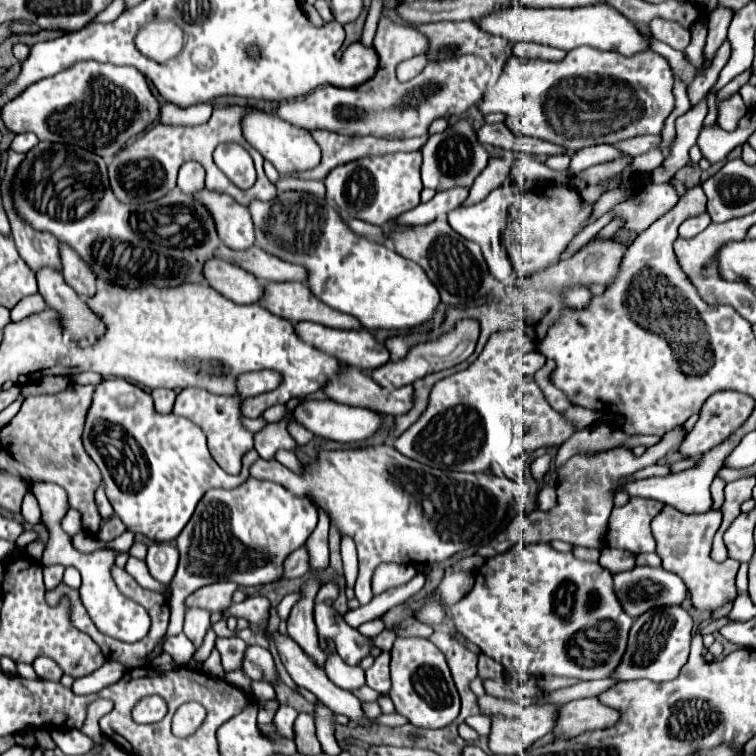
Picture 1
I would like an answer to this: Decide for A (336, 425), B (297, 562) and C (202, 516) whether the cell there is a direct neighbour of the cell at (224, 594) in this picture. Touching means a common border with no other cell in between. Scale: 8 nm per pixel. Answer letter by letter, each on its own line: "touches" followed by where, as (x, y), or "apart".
A: apart
B: apart
C: touches (208, 585)

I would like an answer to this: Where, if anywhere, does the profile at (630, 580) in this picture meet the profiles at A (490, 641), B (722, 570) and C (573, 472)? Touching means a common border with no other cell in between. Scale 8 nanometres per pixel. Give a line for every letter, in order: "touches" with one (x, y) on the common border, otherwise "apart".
A: touches (619, 601)
B: touches (679, 577)
C: apart

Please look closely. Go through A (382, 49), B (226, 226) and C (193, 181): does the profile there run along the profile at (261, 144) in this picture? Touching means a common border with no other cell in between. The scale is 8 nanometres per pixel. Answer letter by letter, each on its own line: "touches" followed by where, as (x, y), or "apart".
A: touches (292, 123)
B: apart
C: apart

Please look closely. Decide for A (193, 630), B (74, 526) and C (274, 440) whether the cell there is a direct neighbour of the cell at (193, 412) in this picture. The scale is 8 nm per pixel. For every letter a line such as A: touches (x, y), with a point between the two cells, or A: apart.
A: apart
B: apart
C: touches (253, 440)

